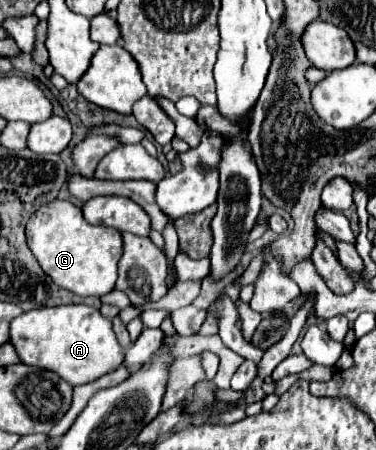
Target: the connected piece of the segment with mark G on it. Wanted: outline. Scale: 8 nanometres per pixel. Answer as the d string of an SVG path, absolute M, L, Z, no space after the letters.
M55 199L41 205L27 223L25 235L37 263L59 287L81 297L101 297L115 287L117 261L121 259L123 249L121 233L111 227L89 225L81 217L79 207L75 207L73 203Z

